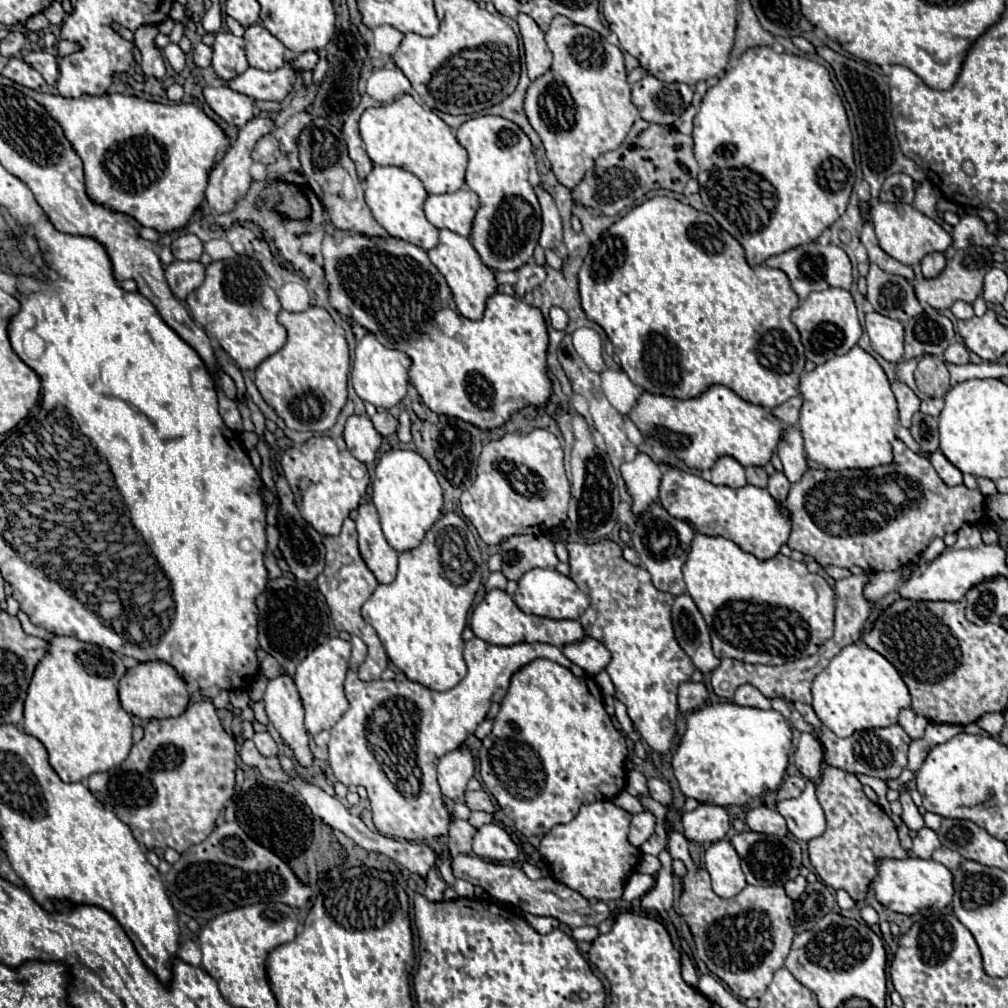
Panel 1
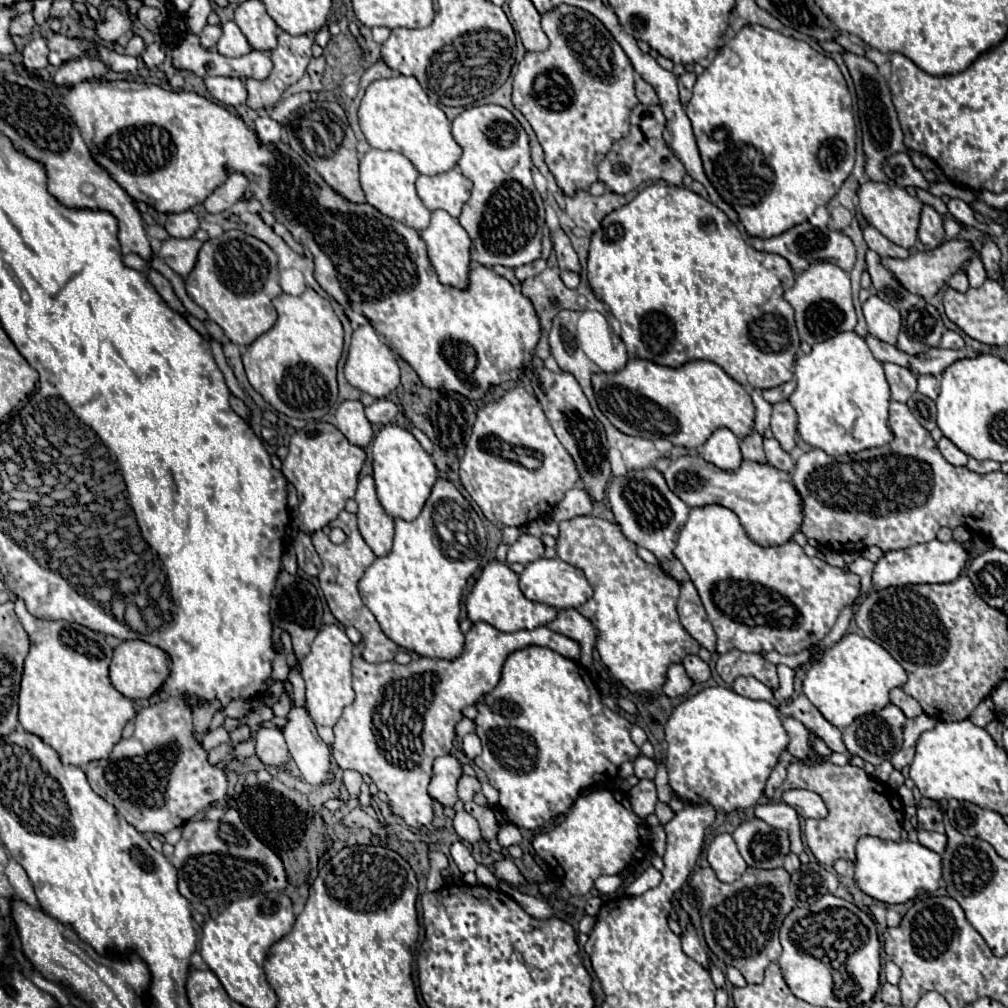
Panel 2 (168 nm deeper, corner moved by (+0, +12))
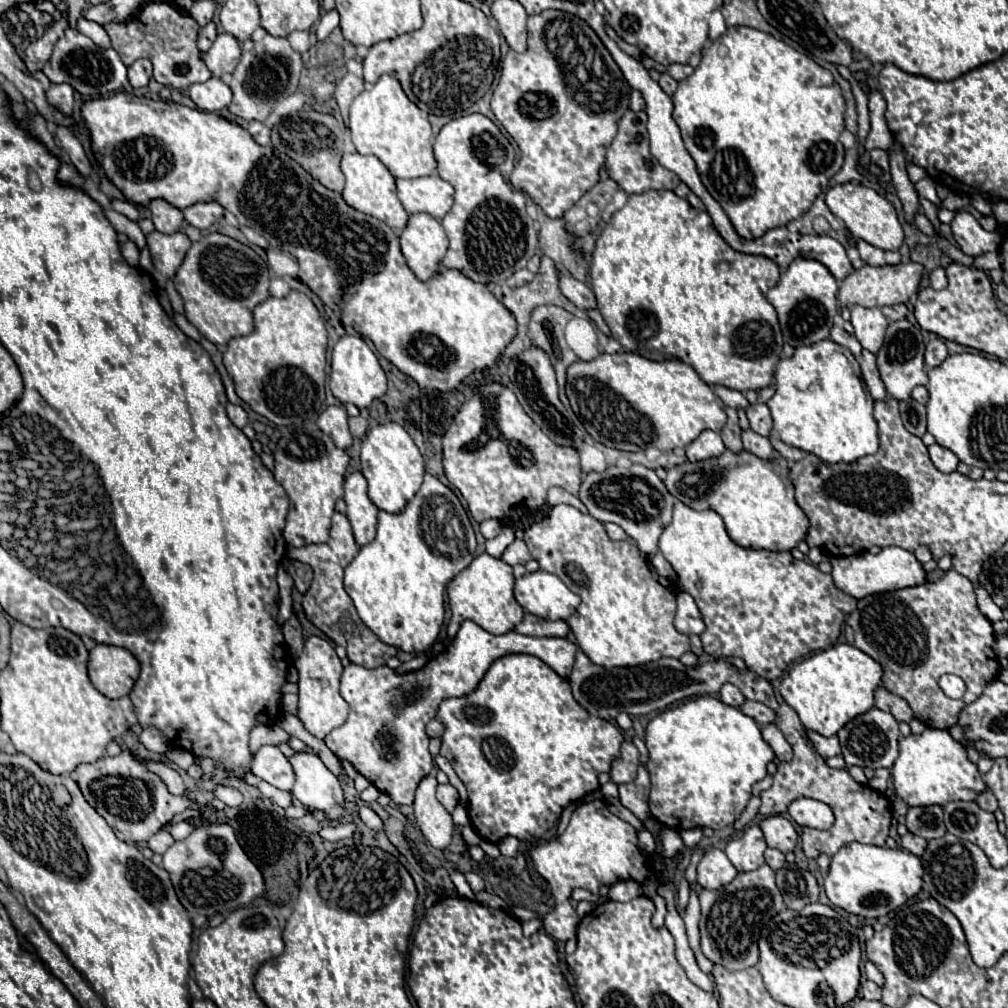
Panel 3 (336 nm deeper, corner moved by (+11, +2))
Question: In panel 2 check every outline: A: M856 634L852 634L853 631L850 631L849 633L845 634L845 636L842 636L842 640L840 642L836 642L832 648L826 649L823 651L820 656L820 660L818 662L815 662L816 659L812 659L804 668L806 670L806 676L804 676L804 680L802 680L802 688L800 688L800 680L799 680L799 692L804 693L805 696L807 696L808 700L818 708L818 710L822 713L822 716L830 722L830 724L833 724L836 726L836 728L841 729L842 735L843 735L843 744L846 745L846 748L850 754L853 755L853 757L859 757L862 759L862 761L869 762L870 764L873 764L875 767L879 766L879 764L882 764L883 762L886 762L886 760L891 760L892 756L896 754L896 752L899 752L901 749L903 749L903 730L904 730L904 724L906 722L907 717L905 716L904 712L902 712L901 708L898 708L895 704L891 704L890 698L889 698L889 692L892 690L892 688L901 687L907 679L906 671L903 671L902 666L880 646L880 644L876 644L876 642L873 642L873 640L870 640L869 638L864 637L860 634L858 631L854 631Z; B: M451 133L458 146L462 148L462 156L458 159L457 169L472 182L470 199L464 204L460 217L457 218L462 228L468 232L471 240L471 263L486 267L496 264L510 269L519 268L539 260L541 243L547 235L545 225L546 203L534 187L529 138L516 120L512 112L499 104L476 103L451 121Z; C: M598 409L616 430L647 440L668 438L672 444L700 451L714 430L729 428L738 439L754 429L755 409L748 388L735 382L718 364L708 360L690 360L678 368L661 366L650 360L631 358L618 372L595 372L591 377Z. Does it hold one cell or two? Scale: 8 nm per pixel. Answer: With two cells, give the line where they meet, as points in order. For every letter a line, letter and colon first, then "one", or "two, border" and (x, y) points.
A: two, border (890, 704), (887, 703), (876, 711), (863, 713), (841, 729)
B: one
C: one

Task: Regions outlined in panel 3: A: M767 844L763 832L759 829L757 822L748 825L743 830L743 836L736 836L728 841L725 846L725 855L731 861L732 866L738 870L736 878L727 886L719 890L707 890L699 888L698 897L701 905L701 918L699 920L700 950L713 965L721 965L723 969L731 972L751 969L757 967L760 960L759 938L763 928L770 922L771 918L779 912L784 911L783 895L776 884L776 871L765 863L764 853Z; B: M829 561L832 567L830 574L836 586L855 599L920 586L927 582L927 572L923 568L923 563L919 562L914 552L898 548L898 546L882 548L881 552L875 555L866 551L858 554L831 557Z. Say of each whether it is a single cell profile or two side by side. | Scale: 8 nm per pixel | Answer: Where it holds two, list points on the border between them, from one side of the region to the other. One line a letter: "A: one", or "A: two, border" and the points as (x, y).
A: two, border (766, 863), (755, 869), (738, 873)
B: one

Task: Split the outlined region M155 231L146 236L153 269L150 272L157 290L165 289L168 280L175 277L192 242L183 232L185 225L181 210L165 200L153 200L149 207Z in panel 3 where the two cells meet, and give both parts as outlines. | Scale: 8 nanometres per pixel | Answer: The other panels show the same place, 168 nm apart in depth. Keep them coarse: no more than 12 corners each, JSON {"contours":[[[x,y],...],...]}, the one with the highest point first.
{"contours":[[[165,200],[148,208],[156,232],[182,231],[181,210]],[[183,230],[146,236],[157,290],[175,277],[191,245]]]}

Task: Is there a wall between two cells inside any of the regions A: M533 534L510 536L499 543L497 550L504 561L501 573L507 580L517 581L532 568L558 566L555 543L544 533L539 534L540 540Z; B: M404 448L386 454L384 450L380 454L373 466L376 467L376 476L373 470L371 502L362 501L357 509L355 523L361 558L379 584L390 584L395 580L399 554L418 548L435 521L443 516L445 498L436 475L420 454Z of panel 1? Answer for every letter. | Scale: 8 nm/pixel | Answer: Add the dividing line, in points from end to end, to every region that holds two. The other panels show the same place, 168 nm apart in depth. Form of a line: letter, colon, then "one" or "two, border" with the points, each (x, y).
A: one
B: two, border (370, 502), (377, 512), (385, 540), (398, 555)

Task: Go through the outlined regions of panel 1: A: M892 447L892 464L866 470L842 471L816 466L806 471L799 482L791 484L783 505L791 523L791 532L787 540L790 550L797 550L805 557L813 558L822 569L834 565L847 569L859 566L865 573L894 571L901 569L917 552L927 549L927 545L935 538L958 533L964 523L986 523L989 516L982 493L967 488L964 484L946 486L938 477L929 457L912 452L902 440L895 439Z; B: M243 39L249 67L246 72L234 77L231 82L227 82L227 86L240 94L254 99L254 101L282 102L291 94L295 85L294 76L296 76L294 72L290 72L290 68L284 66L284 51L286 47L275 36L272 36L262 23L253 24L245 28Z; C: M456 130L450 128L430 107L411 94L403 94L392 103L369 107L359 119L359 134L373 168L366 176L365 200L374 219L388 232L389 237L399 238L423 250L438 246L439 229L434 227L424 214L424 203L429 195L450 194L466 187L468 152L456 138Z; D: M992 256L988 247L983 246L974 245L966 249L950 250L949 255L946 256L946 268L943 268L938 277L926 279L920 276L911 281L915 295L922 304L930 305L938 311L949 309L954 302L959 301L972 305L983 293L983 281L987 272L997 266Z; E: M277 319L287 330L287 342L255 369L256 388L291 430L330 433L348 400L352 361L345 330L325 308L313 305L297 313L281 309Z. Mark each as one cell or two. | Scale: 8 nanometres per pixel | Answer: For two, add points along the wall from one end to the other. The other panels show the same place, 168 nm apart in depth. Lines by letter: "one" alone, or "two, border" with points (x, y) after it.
A: one
B: two, border (283, 66), (272, 70), (249, 67)
C: two, border (373, 165), (395, 165), (411, 171), (429, 194)
D: one
E: one

